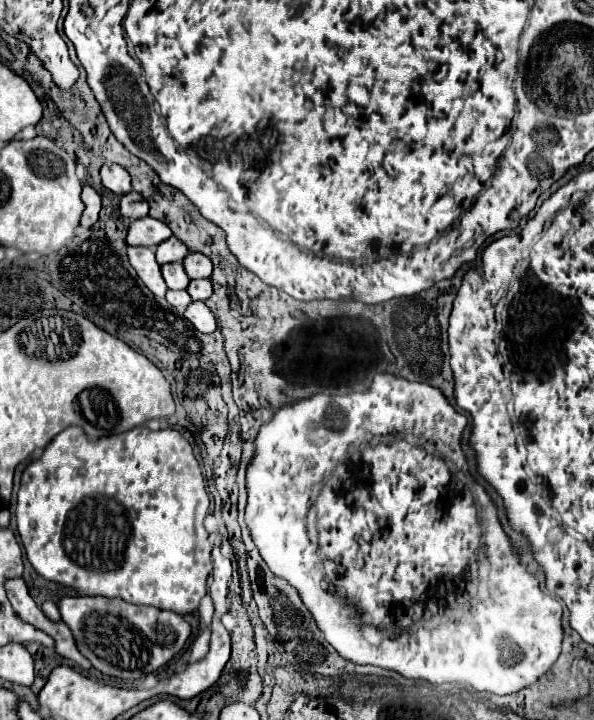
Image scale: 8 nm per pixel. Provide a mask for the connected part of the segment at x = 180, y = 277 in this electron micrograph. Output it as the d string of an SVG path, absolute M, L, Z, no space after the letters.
M172 262L172 264L162 264L162 276L166 280L166 286L170 290L184 290L190 282L190 278L186 276L182 262Z

